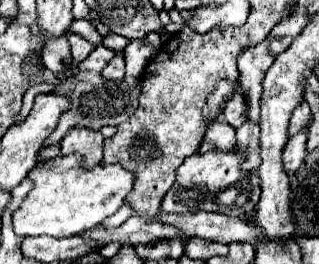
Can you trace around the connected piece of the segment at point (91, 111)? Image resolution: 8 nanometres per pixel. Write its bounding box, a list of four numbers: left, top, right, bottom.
[43,70,139,146]

